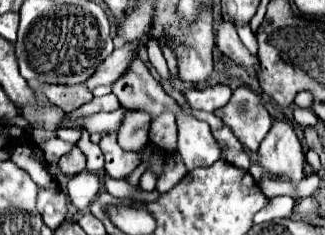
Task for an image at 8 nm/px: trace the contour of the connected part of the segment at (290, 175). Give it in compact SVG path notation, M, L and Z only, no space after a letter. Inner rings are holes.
M274 120L264 141L262 141L262 157L260 167L274 177L282 177L290 183L298 183L304 179L306 157L300 139L296 137L290 123Z

